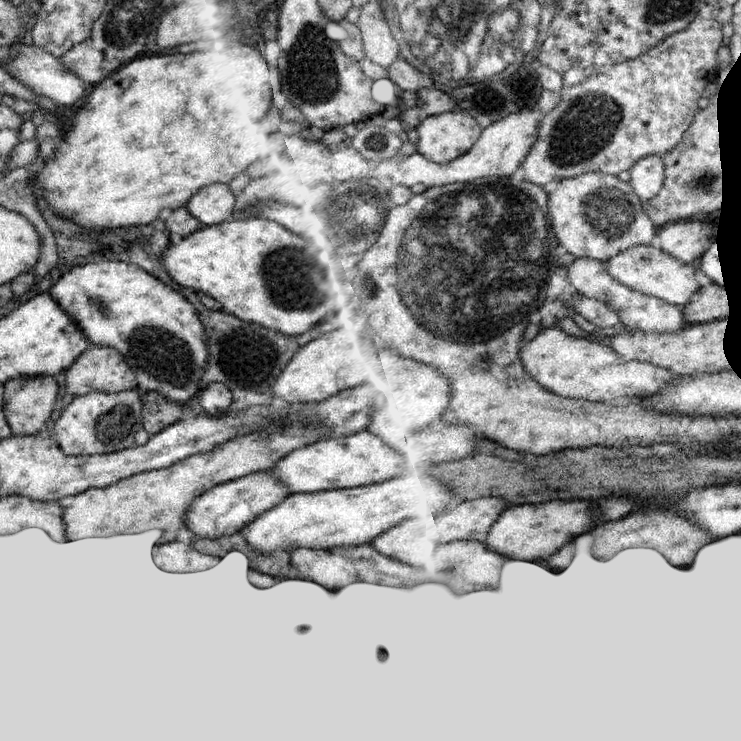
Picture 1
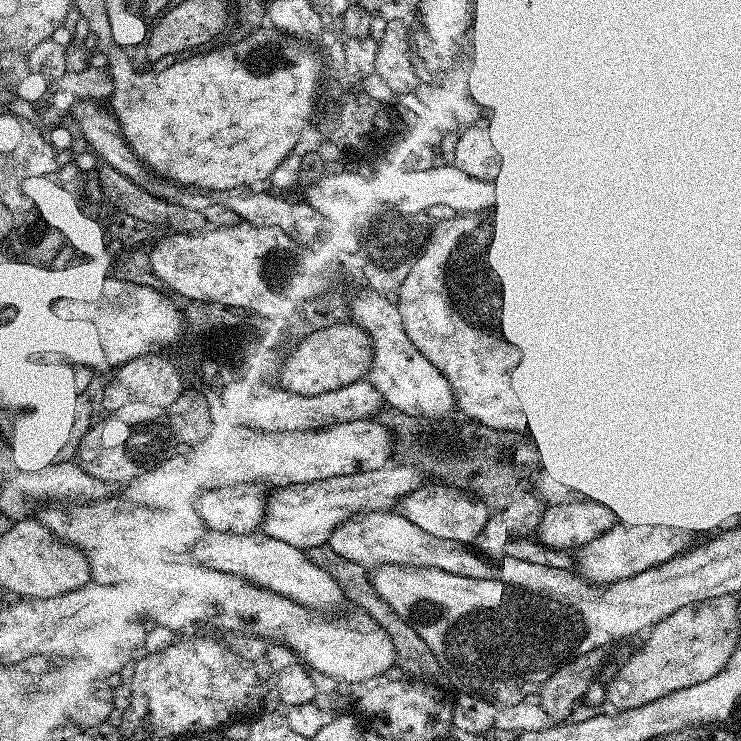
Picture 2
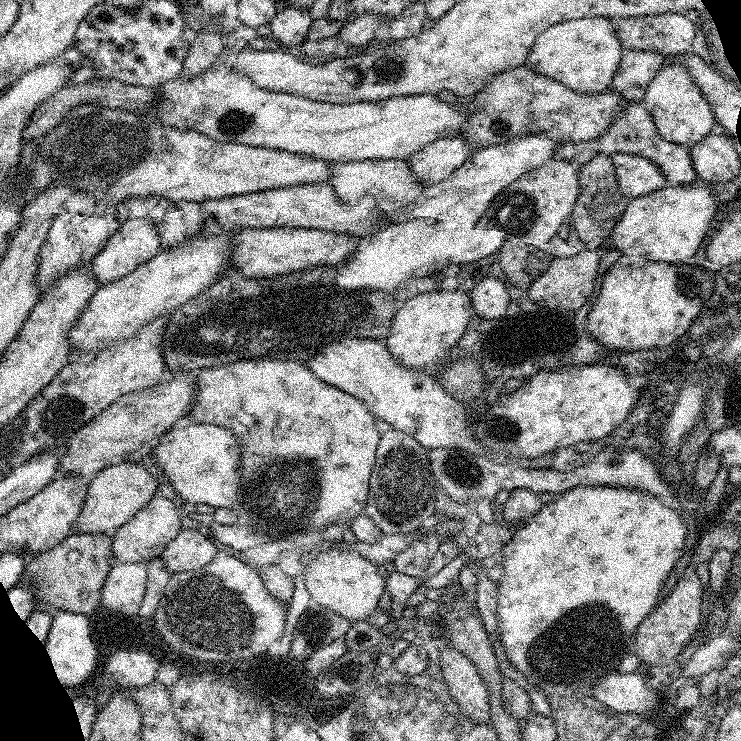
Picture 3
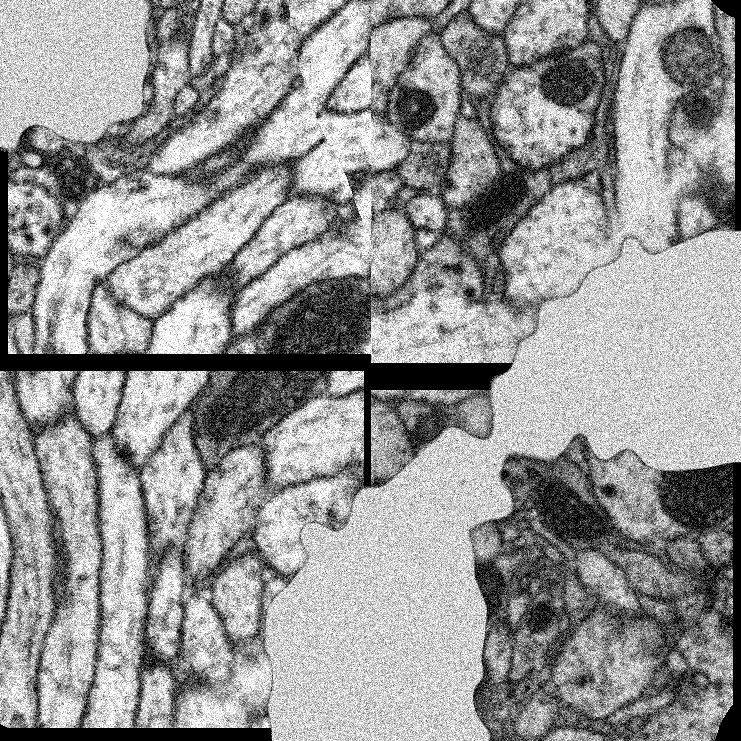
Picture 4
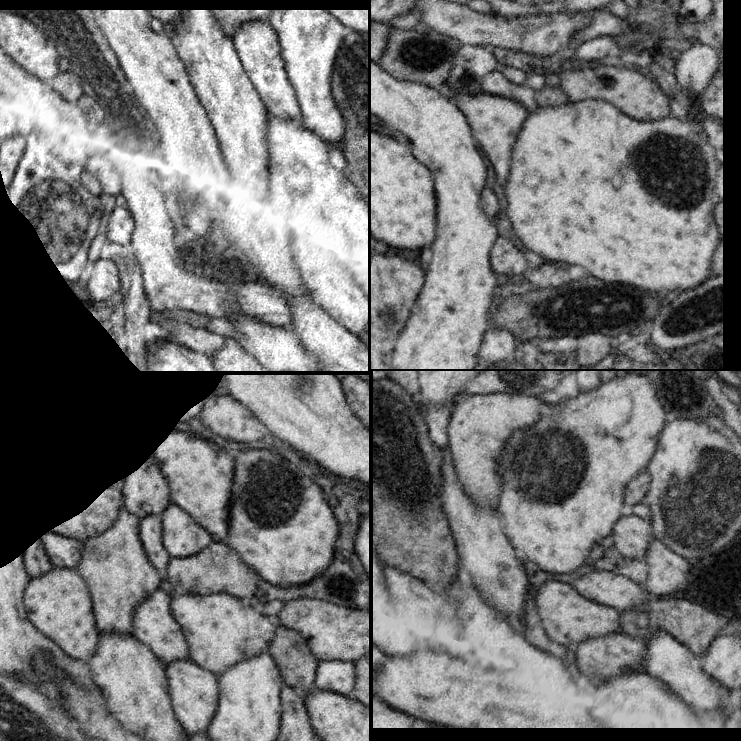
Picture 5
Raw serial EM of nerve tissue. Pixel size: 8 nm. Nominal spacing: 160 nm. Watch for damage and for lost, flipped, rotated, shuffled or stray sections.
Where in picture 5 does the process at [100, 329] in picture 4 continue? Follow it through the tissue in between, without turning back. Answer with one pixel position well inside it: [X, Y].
[167, 286]

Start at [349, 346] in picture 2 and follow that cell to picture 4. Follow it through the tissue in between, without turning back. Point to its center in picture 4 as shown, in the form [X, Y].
[389, 255]

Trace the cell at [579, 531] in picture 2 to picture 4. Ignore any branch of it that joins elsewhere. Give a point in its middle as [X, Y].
[96, 391]

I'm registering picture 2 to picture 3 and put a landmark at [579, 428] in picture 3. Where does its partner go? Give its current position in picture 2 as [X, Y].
[199, 238]

